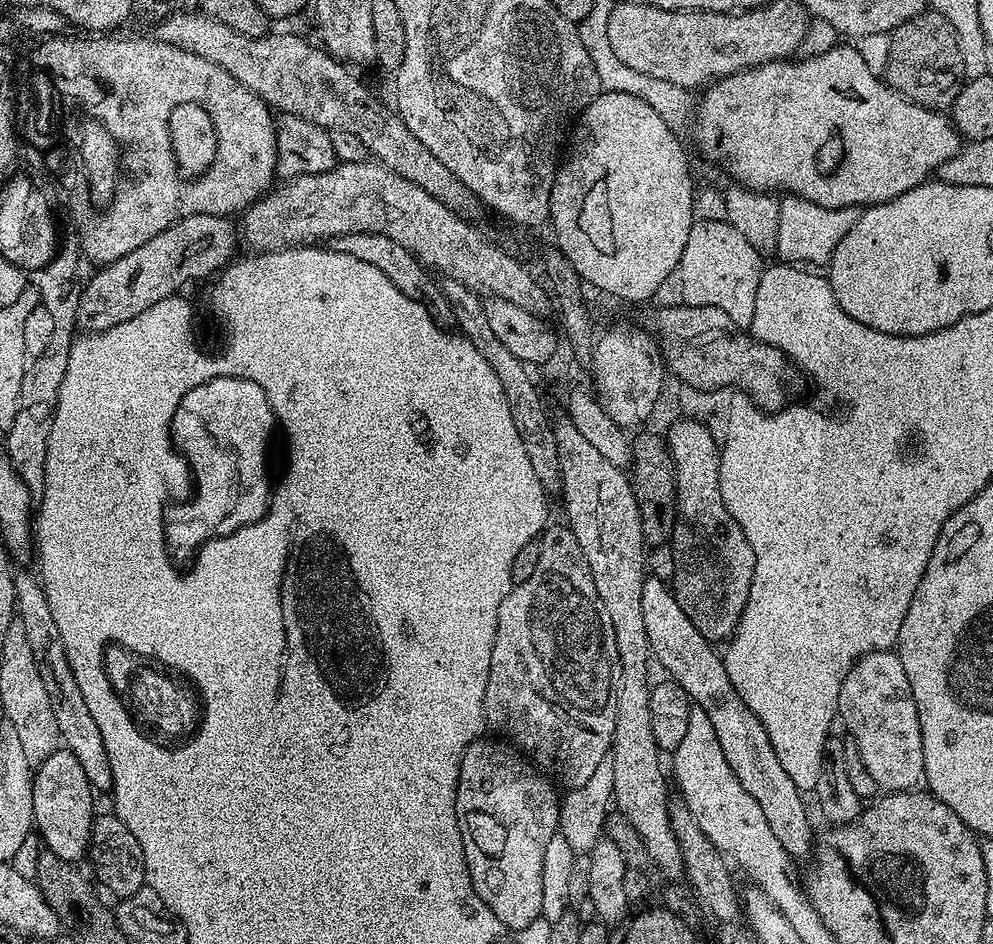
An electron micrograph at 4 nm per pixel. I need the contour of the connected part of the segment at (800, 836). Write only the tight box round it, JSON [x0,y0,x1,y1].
[642,574,814,857]

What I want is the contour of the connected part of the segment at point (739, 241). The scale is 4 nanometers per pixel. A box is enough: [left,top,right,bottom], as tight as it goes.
[678,219,762,326]

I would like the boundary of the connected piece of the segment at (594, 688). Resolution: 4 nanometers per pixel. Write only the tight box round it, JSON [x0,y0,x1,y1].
[484,523,618,790]

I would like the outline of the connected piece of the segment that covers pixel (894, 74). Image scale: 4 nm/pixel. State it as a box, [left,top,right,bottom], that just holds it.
[888,10,966,108]

